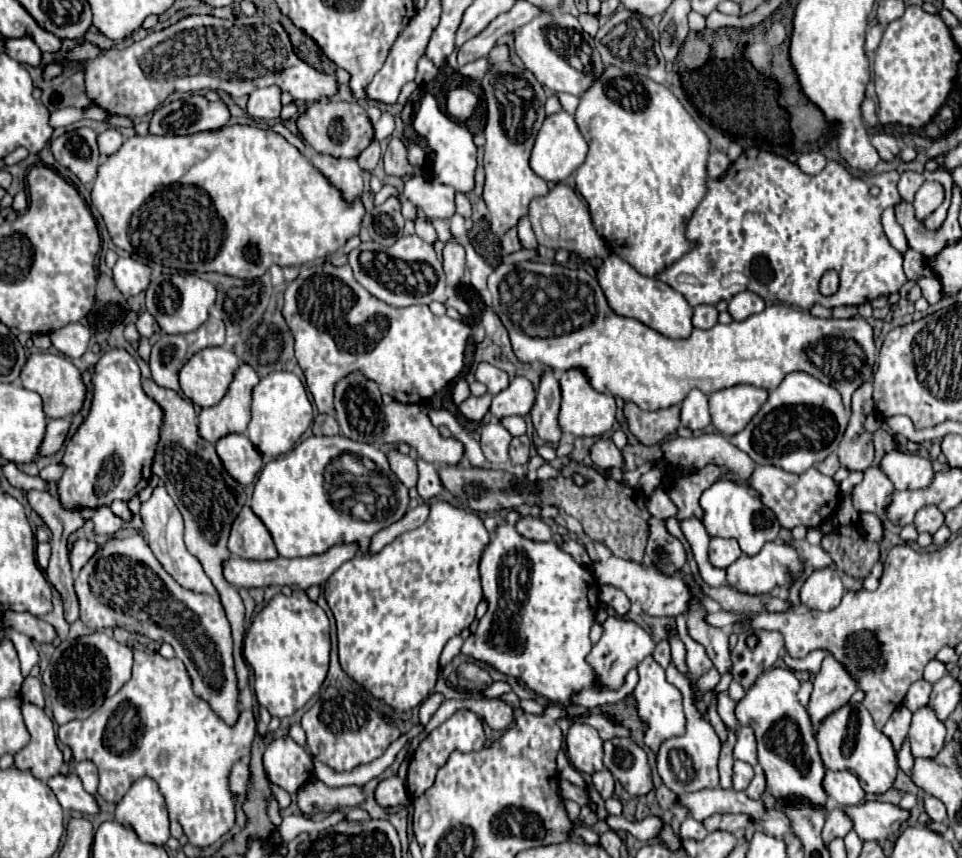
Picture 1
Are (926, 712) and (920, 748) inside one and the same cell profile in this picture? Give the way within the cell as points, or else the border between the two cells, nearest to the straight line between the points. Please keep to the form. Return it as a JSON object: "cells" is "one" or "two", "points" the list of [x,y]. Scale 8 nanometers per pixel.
{"cells":"one","points":[[926,732]]}

